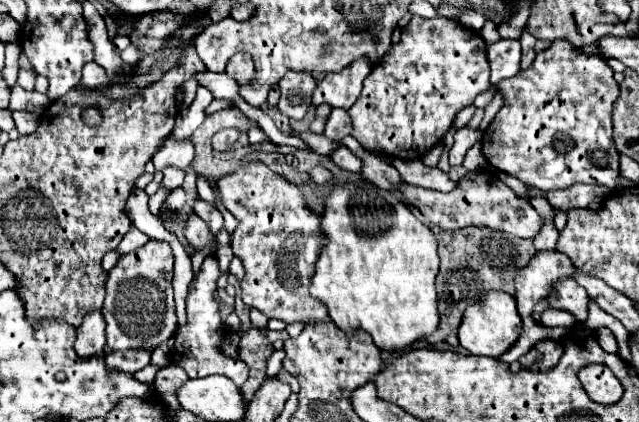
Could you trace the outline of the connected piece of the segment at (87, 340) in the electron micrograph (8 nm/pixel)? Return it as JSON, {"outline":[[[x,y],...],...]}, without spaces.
{"outline":[[[91,310],[83,324],[77,328],[77,342],[75,350],[83,358],[89,354],[99,354],[105,348],[105,318],[101,316],[101,310]]]}

